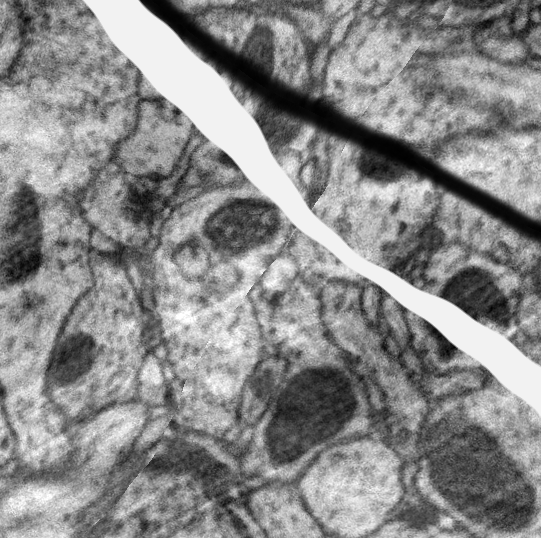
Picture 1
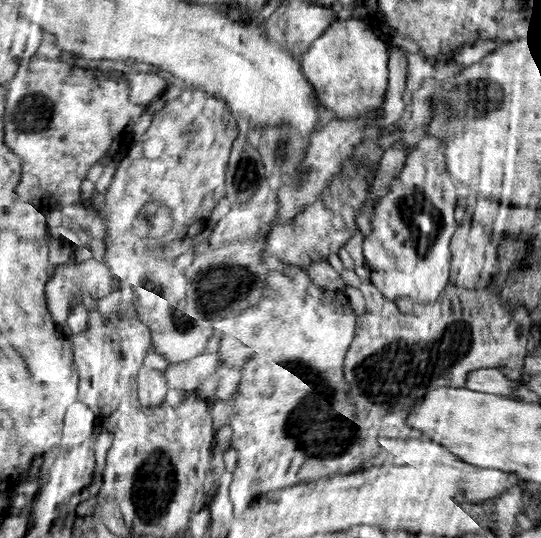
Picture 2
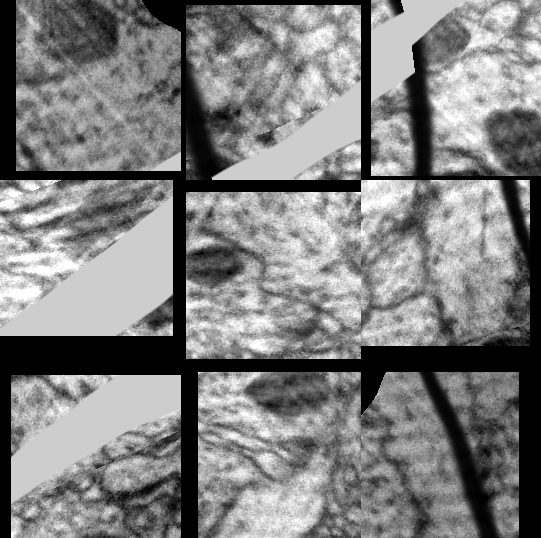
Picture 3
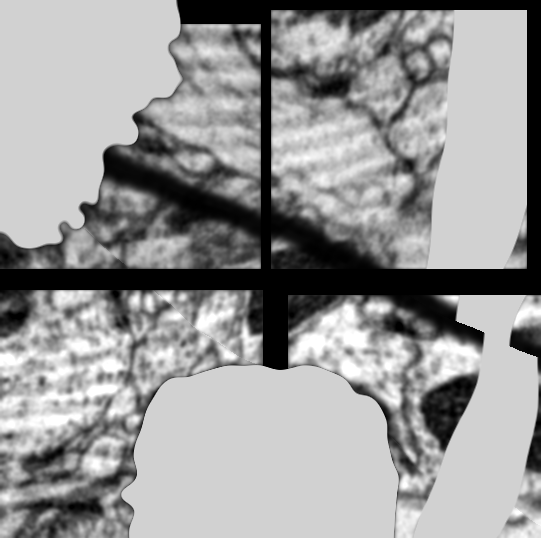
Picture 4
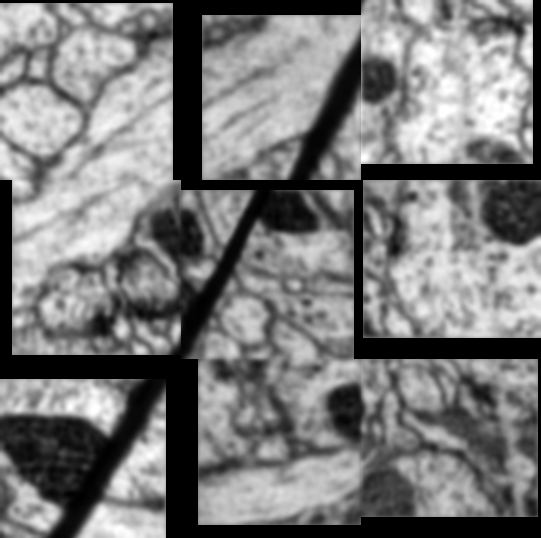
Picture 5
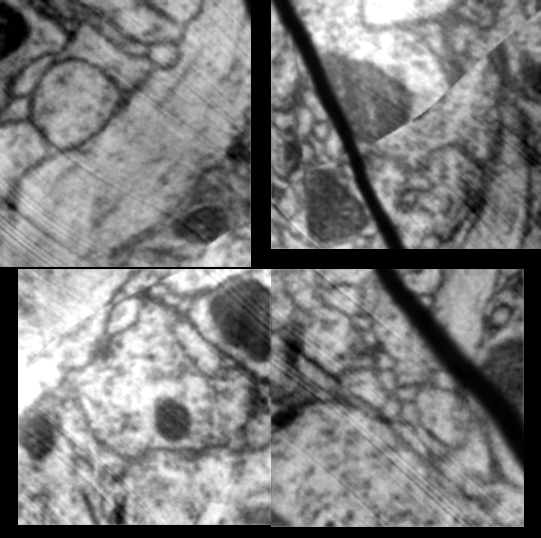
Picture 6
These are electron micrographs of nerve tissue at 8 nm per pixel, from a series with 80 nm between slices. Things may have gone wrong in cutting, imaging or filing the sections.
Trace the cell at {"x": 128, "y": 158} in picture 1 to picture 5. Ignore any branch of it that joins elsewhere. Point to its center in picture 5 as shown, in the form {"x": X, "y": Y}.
{"x": 344, "y": 326}

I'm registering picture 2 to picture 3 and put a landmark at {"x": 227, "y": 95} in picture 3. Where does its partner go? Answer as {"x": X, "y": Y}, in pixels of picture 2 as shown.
{"x": 177, "y": 221}

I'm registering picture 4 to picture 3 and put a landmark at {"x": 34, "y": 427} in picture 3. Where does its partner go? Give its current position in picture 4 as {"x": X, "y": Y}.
{"x": 164, "y": 366}

